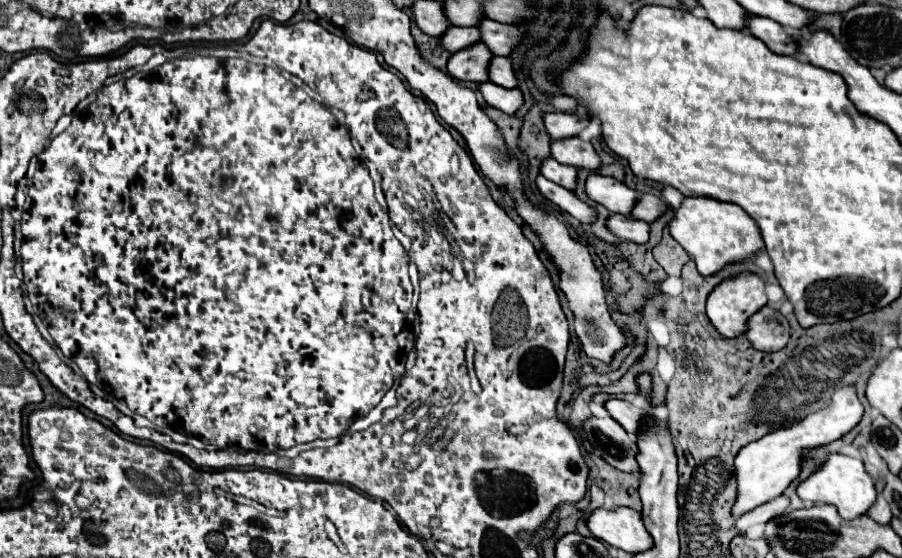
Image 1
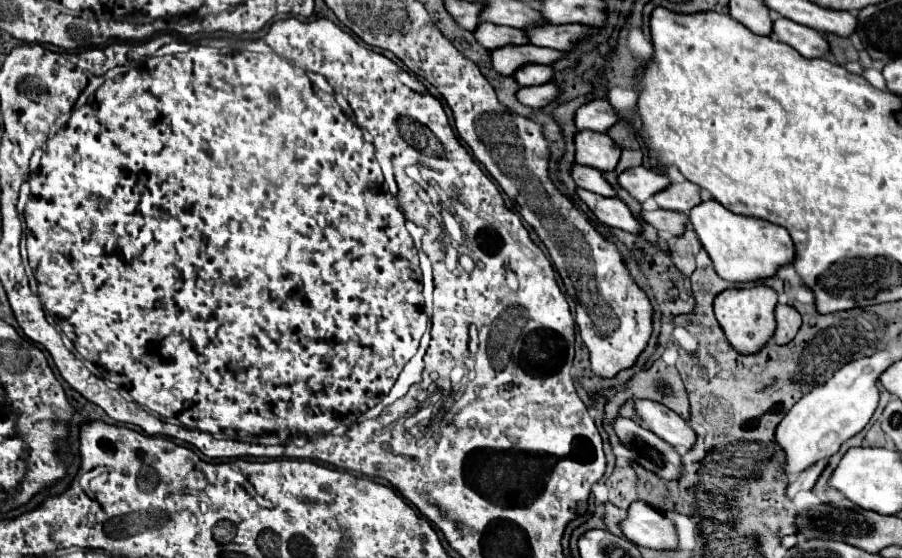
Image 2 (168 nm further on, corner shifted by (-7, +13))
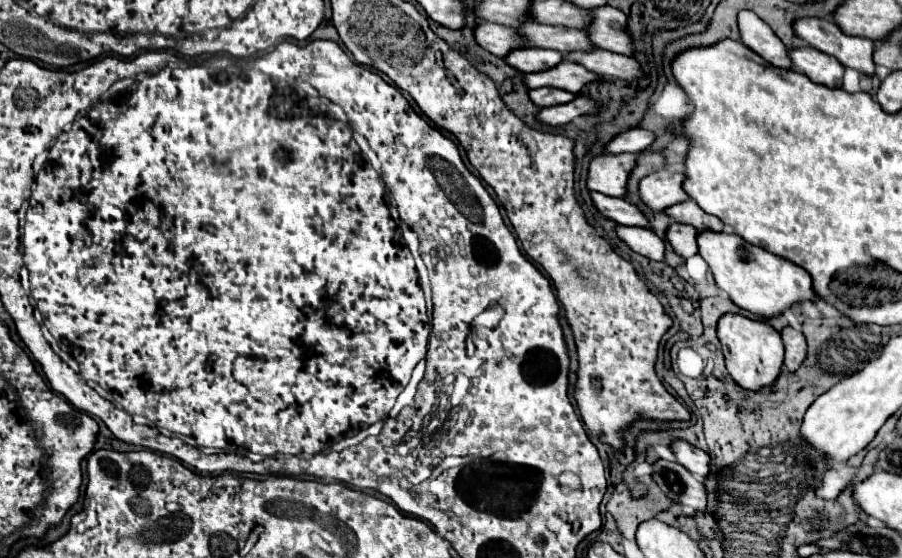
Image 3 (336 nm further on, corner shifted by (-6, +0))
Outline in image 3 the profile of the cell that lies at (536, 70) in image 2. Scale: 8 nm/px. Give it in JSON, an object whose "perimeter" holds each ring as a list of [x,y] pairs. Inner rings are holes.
{"perimeter":[[[540,87],[540,89],[532,89],[530,91],[530,99],[538,107],[560,105],[560,103],[566,103],[566,101],[570,101],[574,97],[576,97],[574,93],[568,93],[564,89],[556,89],[556,87]]]}

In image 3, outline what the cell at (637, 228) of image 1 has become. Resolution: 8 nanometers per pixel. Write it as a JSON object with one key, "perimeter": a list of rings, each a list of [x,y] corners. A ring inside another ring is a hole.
{"perimeter":[[[670,223],[666,229],[666,239],[672,245],[672,249],[676,251],[676,255],[680,257],[692,257],[694,253],[698,253],[698,245],[696,245],[696,235],[698,231],[690,225],[682,225],[682,223]]]}

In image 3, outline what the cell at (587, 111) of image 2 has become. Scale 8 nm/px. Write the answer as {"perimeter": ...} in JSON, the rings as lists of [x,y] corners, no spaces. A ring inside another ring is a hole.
{"perimeter":[[[632,127],[626,129],[622,133],[618,133],[614,139],[610,139],[606,143],[606,151],[608,153],[640,153],[644,151],[650,143],[654,141],[654,133],[640,129],[640,127]]]}

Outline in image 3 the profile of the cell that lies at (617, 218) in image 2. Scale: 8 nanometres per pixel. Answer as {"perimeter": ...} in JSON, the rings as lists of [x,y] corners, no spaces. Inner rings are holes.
{"perimeter":[[[616,223],[616,235],[636,253],[654,259],[654,261],[664,261],[664,241],[656,237],[650,229],[644,227],[628,227],[628,225],[618,225]]]}

